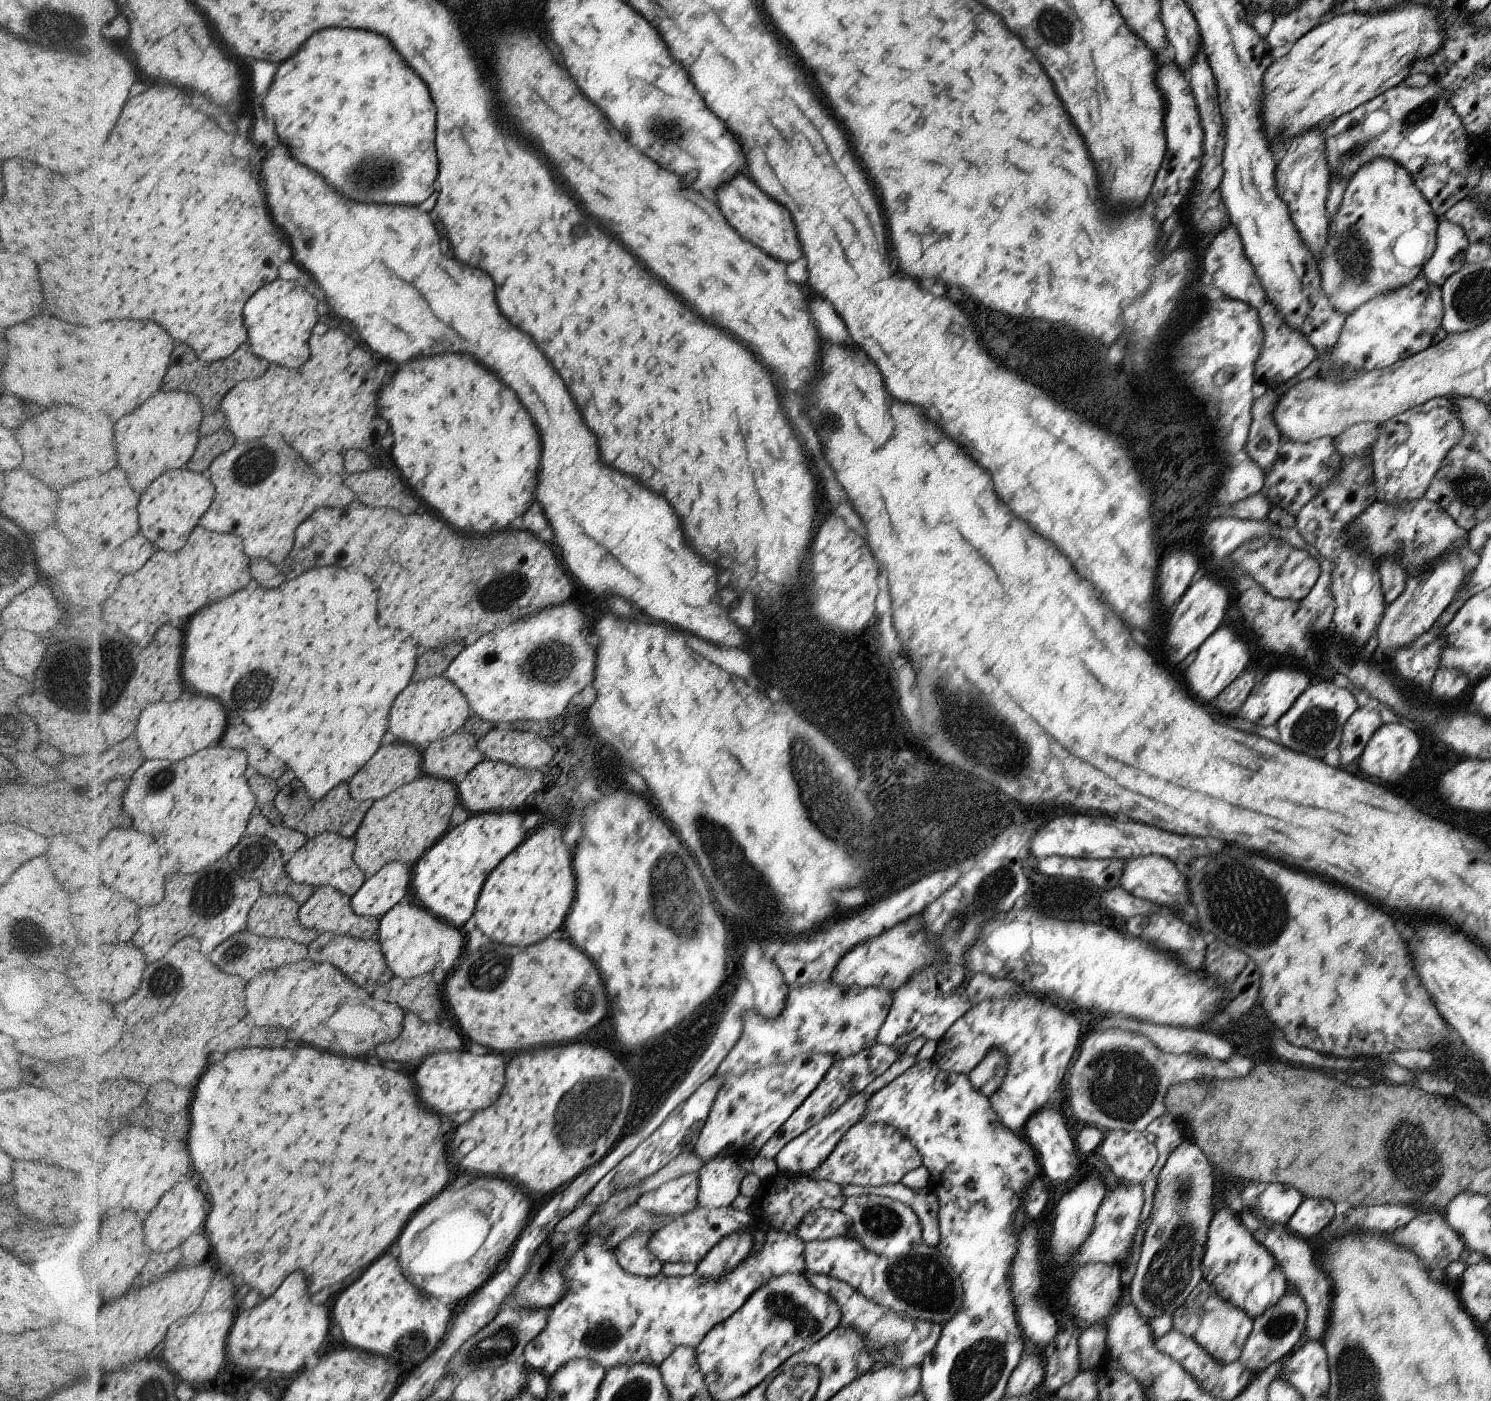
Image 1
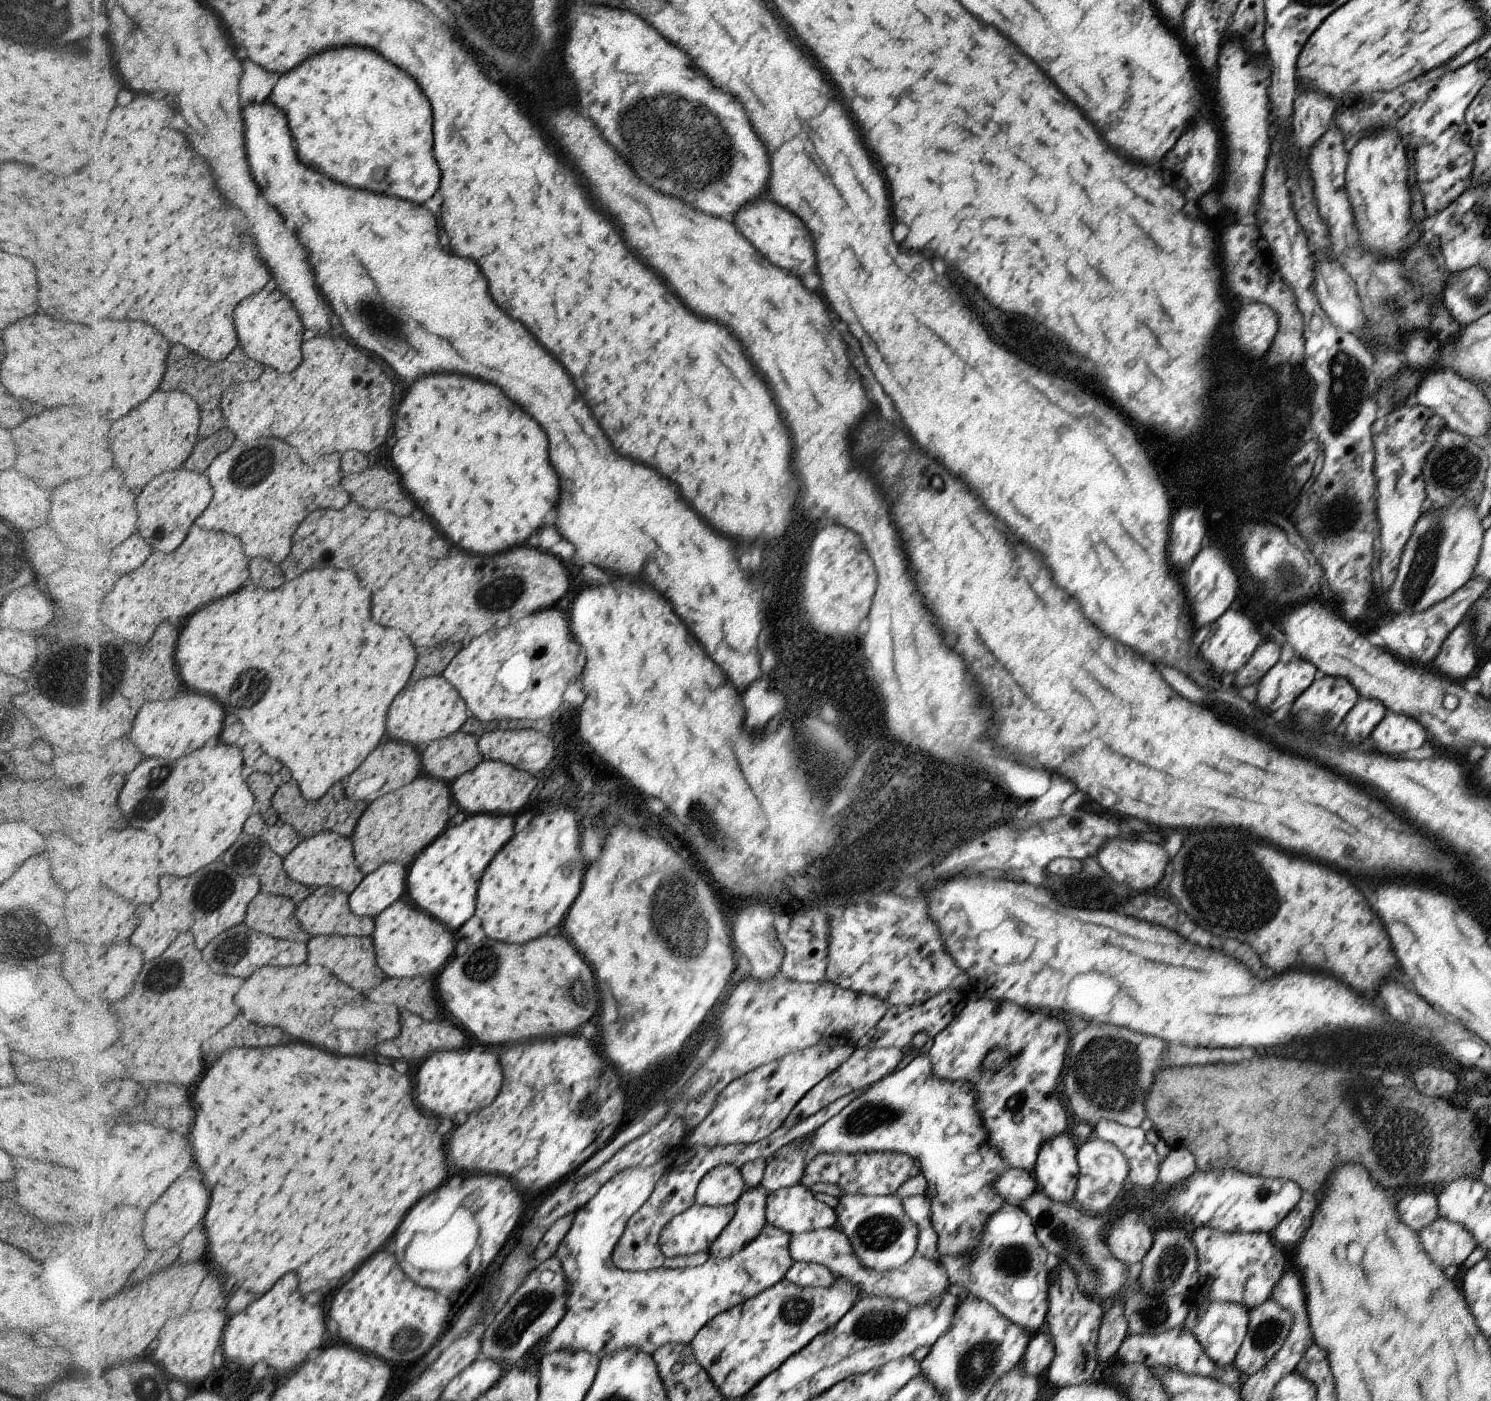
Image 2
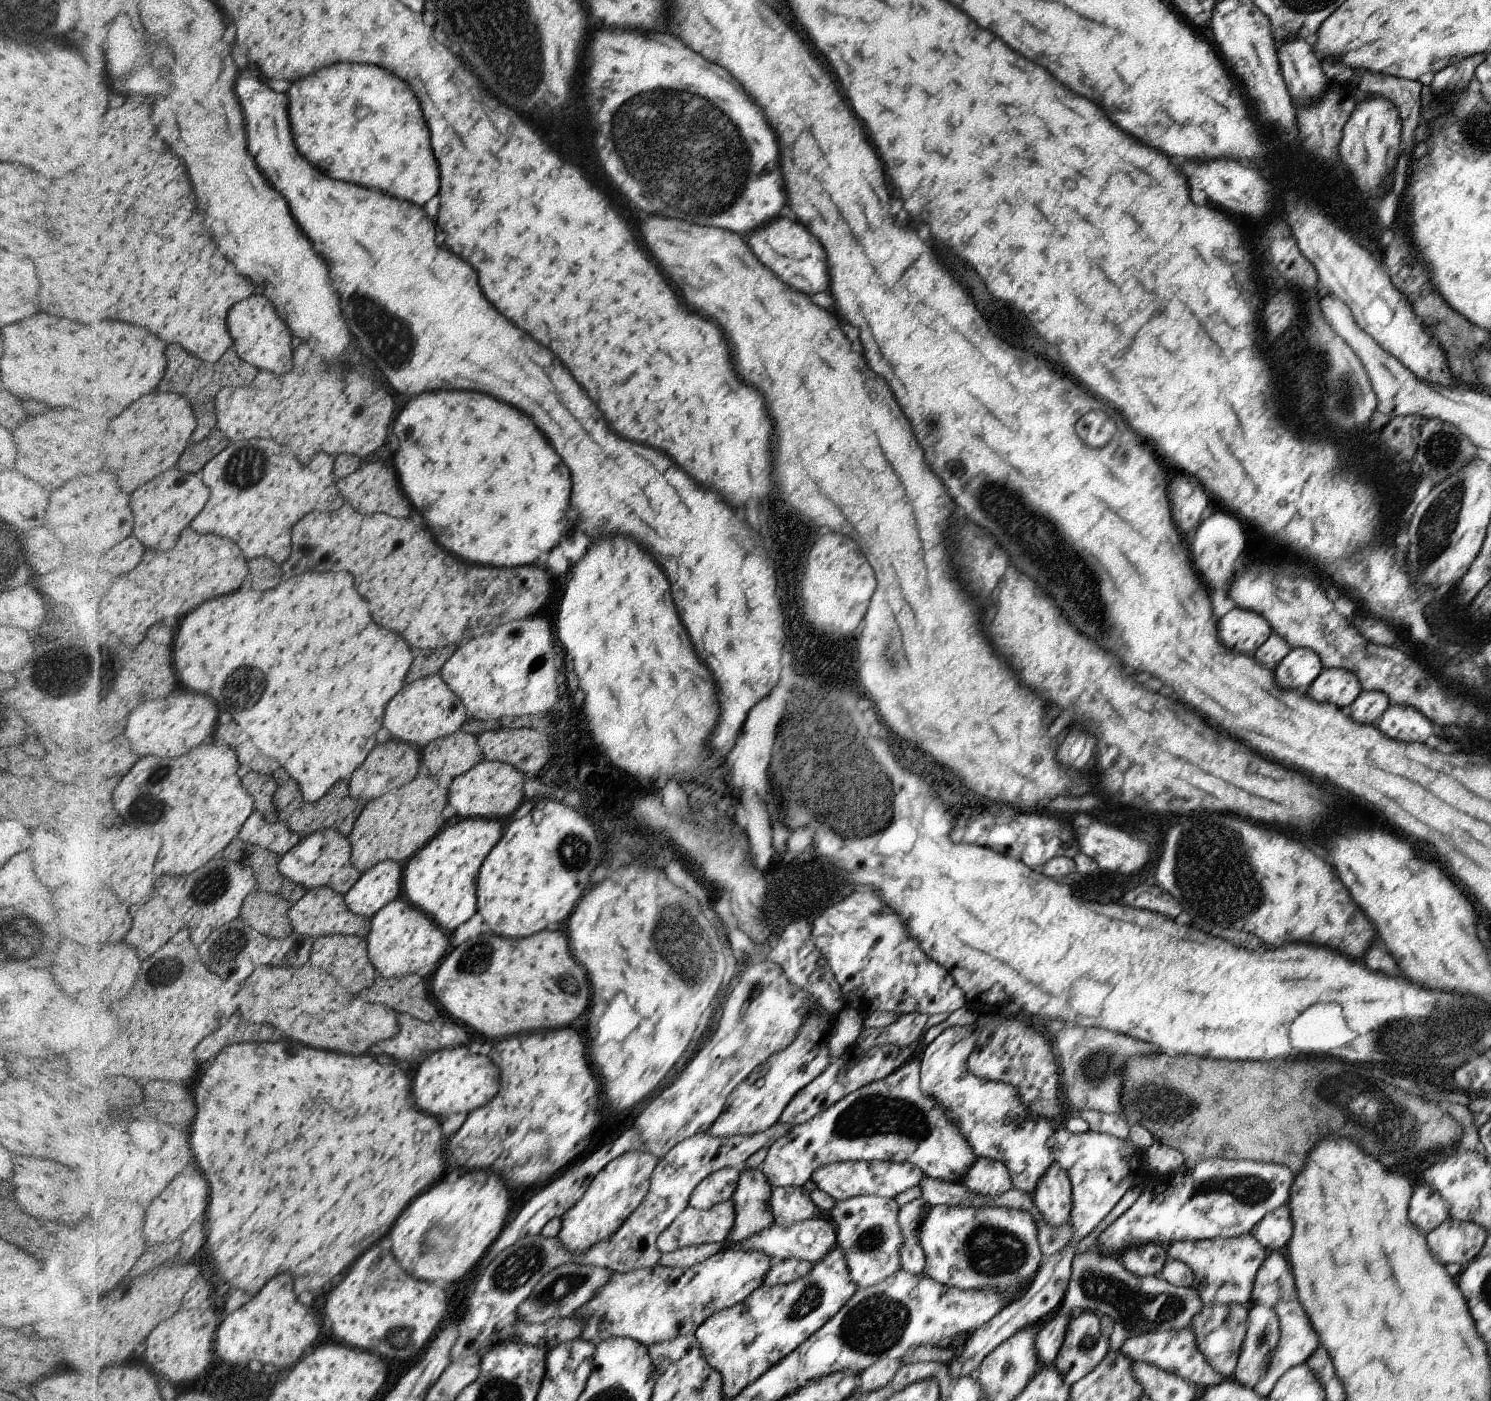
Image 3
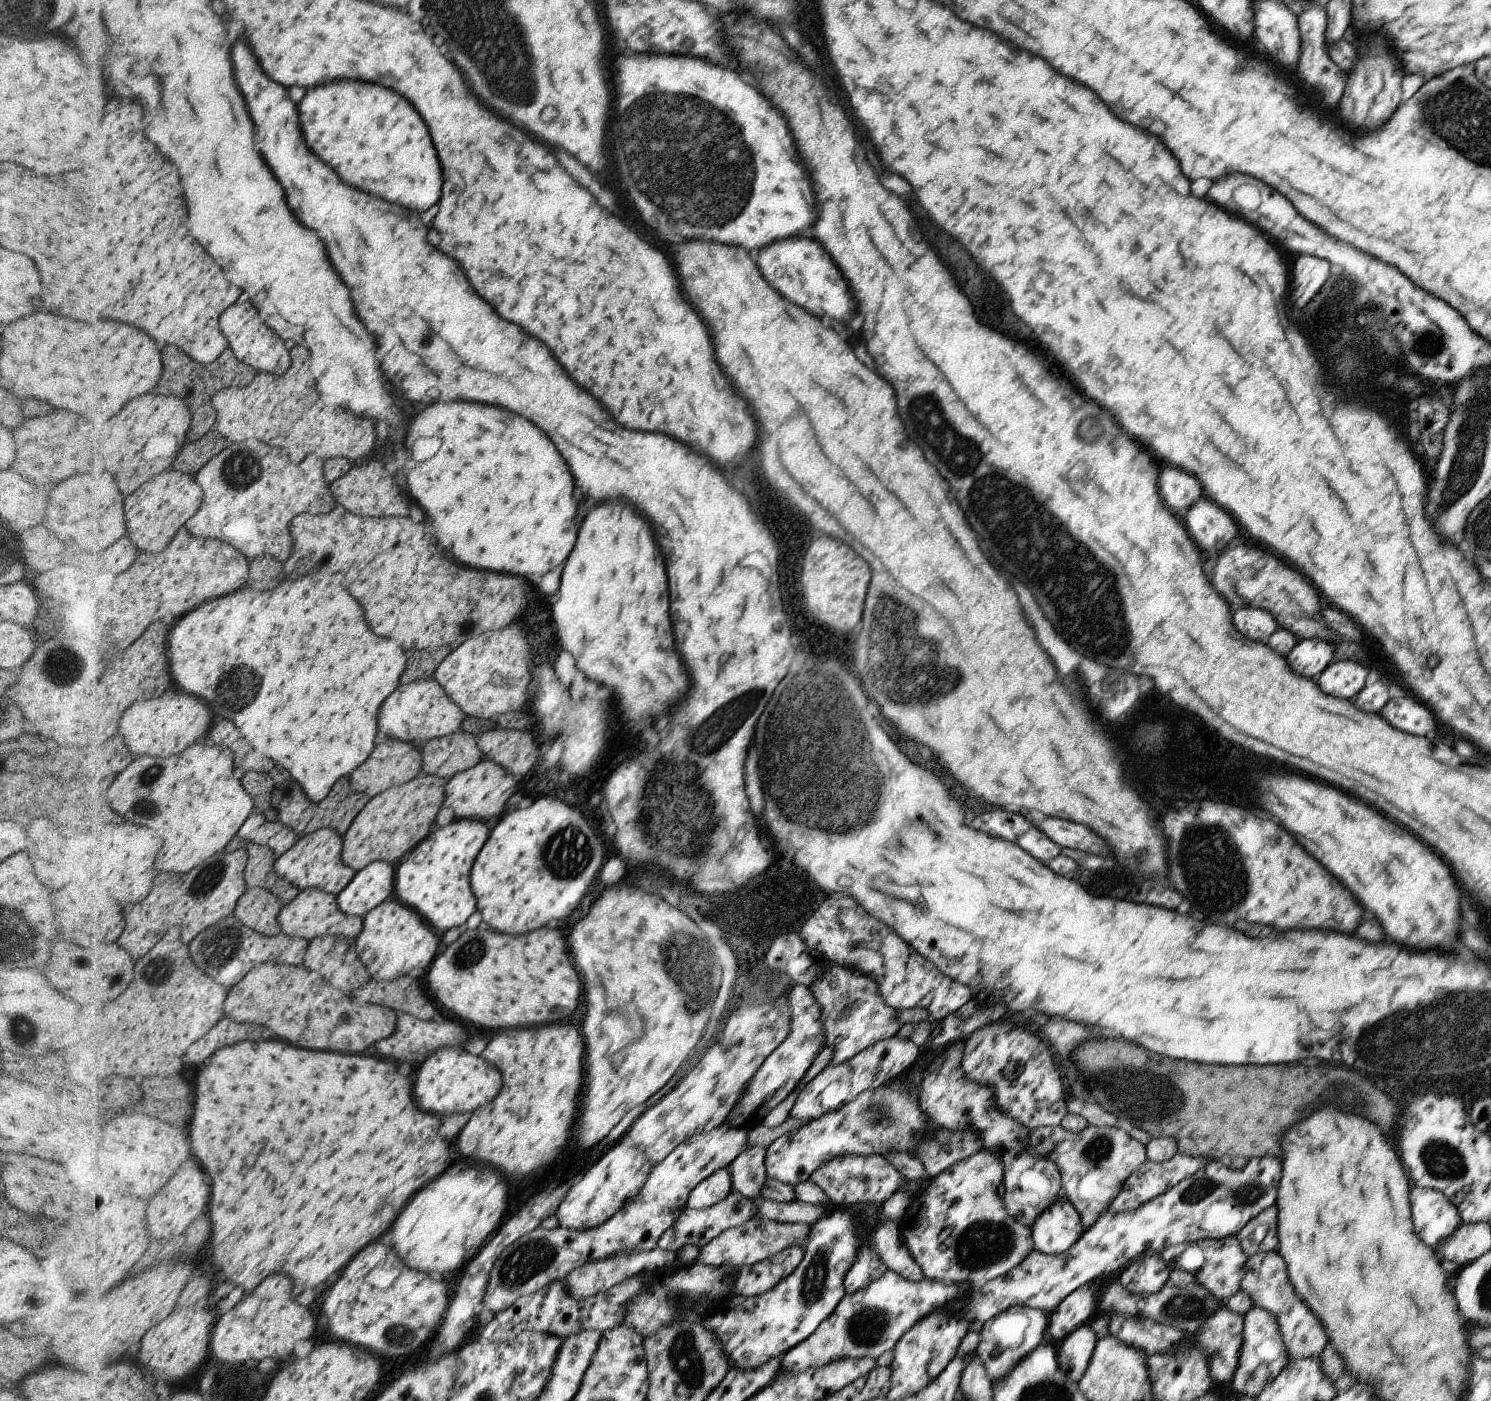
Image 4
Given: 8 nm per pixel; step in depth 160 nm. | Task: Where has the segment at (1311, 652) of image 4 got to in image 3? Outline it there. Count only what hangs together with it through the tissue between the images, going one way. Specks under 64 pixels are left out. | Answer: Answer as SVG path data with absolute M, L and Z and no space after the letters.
M1292 649L1278 664L1274 678L1280 688L1306 692L1308 686L1323 672L1320 658L1309 649Z

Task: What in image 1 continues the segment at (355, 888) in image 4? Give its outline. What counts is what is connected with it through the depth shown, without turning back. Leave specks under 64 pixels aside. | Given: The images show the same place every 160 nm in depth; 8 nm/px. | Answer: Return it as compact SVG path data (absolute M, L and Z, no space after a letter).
M393 861L376 875L365 880L361 890L351 896L357 915L381 918L388 914L406 896L410 886L410 872L402 861Z

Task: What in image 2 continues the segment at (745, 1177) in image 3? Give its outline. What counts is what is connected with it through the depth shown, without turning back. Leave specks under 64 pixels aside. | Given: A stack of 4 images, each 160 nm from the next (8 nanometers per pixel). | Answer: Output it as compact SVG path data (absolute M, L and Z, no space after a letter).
M759 1186L745 1190L736 1203L737 1215L709 1249L711 1258L729 1258L753 1243L768 1223L765 1216L769 1193Z

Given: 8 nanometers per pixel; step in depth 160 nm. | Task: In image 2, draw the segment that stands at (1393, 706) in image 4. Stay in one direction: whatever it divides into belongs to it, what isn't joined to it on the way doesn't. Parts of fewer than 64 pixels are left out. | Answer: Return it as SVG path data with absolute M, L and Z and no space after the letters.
M1388 712L1372 732L1372 742L1378 752L1400 756L1418 750L1426 742L1426 732L1412 716Z

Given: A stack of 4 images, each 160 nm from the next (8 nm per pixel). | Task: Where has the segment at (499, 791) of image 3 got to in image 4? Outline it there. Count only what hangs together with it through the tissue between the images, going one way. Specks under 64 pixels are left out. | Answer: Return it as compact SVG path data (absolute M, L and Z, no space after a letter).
M484 758L476 766L453 775L446 787L445 805L454 810L456 818L472 820L487 820L488 818L500 818L504 812L504 806L508 798L516 790L514 775L506 772L502 765L496 764Z

